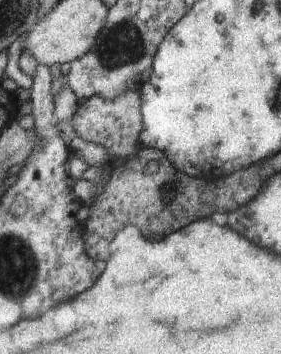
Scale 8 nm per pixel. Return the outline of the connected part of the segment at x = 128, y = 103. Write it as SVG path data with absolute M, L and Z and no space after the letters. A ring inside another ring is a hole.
M128 91L115 100L106 100L101 96L90 97L70 121L70 134L78 134L88 142L99 144L111 152L108 162L112 168L122 164L124 160L142 148L141 132L144 130L144 116L141 114L141 93Z

